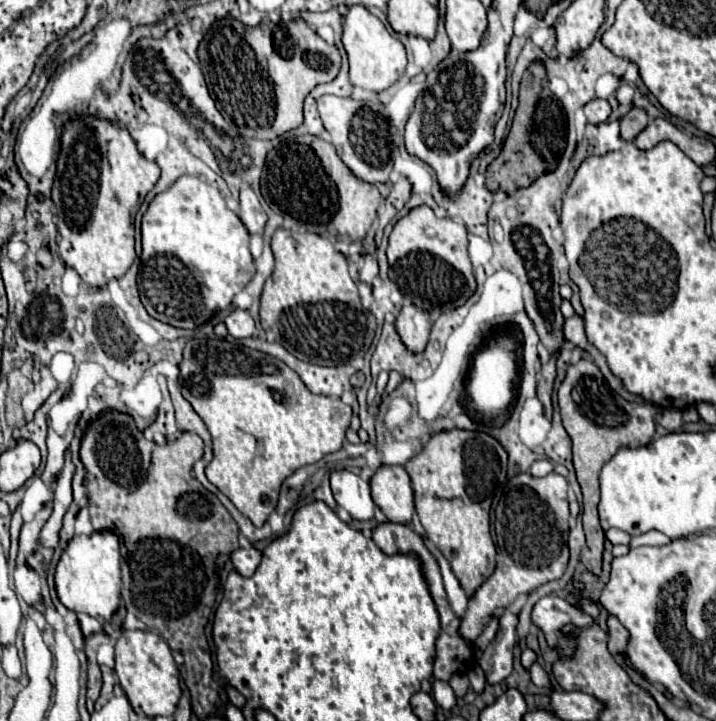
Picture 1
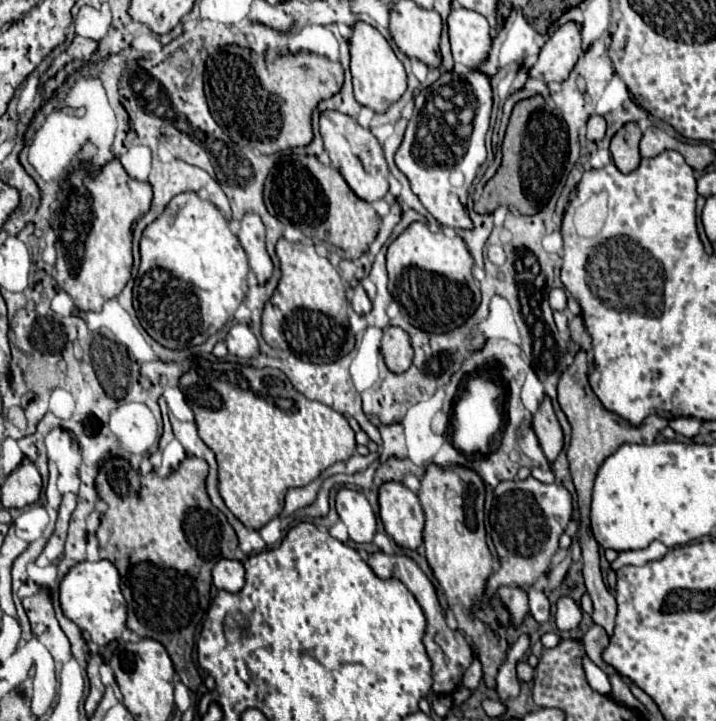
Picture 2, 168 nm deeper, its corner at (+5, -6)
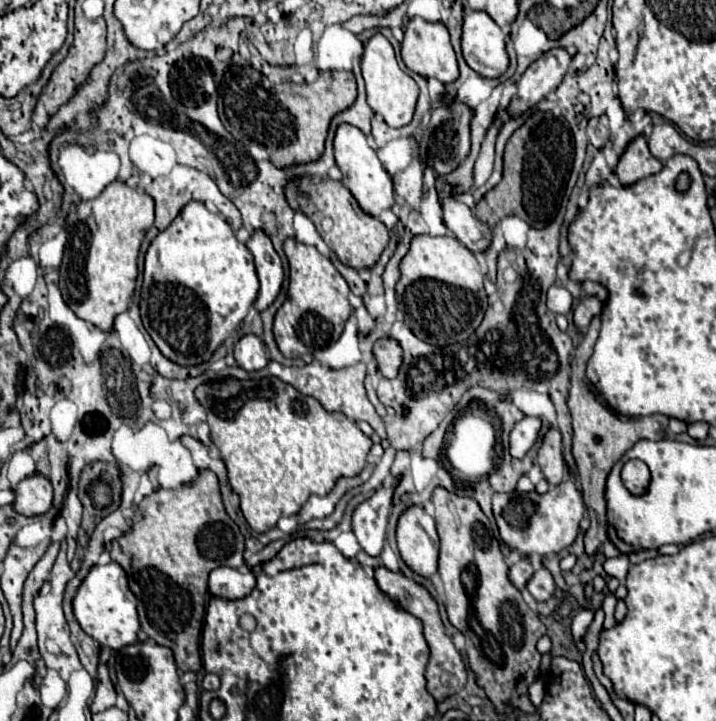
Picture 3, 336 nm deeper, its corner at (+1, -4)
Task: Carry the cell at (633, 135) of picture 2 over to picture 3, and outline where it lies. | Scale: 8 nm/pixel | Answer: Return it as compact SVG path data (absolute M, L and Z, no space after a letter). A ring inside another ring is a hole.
M638 135L628 143L626 151L622 153L616 167L616 175L622 185L632 185L638 179L658 173L660 169L662 169L662 163L656 157L652 157L652 153L648 151L644 135Z

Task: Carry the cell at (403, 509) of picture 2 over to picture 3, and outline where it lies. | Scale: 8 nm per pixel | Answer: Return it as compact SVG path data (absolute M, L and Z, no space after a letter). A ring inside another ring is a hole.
M408 505L396 525L396 541L402 559L420 575L432 577L438 561L438 535L434 519L420 505Z

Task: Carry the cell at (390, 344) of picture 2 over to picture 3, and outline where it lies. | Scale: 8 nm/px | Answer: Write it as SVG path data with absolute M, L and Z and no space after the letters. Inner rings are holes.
M390 337L378 339L374 343L374 355L376 355L380 373L388 379L394 379L398 375L398 369L402 367L402 361L404 361L404 353L402 353L402 347L398 345L398 341L394 341Z

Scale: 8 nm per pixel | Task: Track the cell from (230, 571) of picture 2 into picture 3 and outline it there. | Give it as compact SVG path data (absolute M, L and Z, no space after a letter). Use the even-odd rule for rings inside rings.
M216 567L210 573L208 589L212 595L224 597L224 599L240 599L252 593L254 583L256 579L252 573L240 573L234 567Z

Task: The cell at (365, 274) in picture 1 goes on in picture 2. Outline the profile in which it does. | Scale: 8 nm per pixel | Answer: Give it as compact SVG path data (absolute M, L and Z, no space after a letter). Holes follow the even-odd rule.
M358 285L356 289L354 289L354 295L352 295L352 309L358 313L358 315L368 315L370 313L370 309L372 309L372 303L370 303L370 299L368 299L368 295L366 295L366 291L362 289L362 285Z

